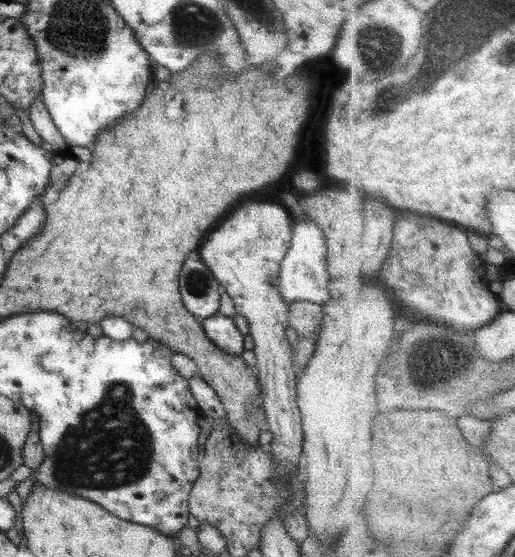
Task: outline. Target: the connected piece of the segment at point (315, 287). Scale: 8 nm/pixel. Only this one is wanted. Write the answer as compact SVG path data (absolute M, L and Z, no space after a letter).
M298 215L296 220L291 226L293 236L286 256L282 259L277 279L280 296L287 305L308 301L322 306L331 298L327 288L331 280L327 270L327 239L307 215Z

